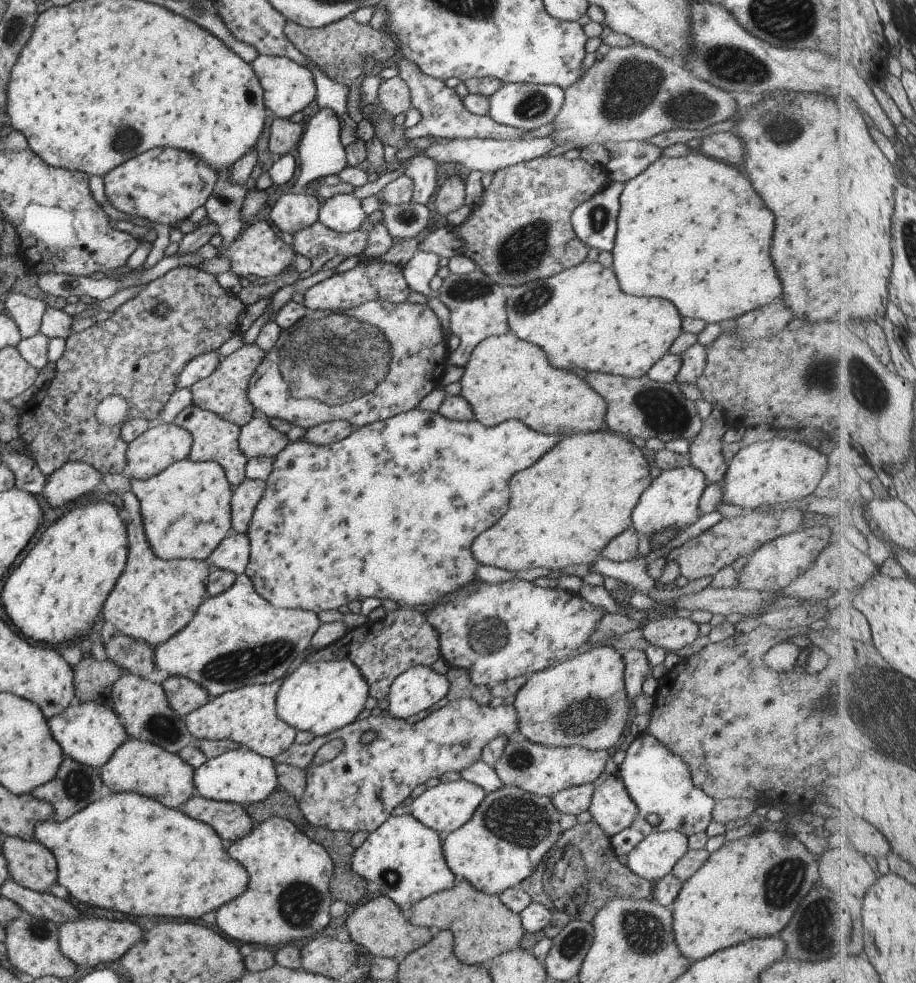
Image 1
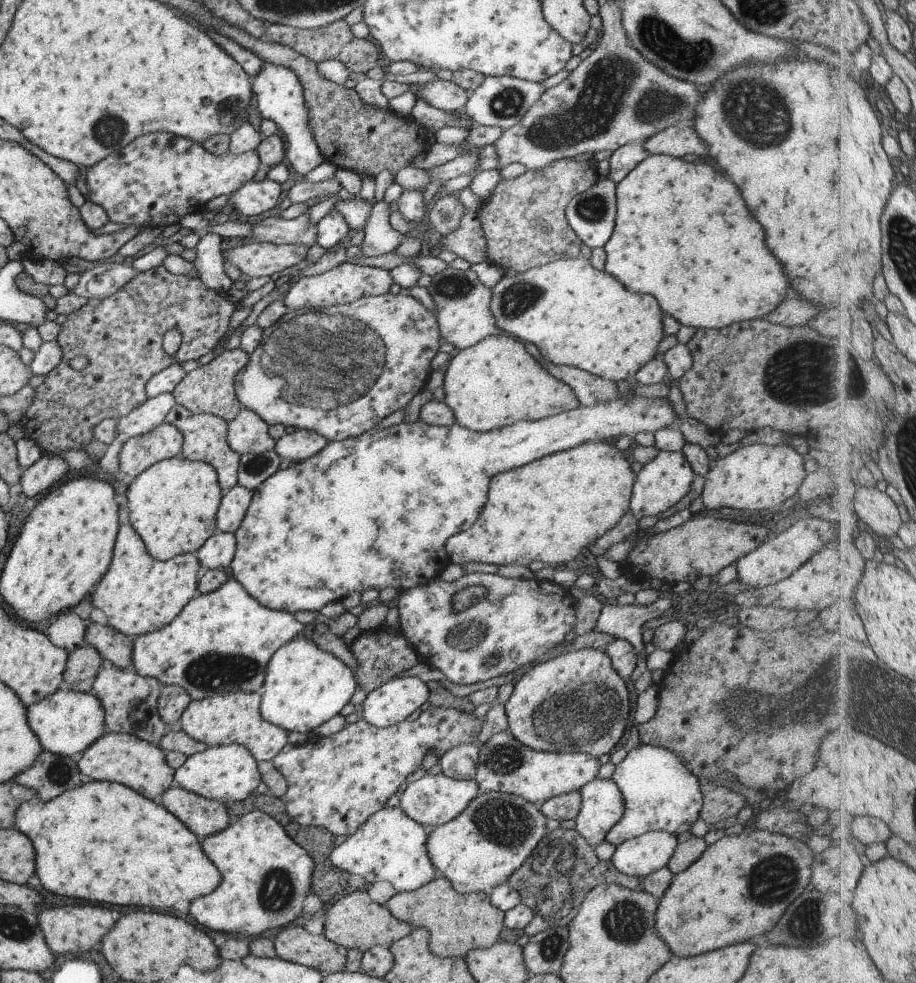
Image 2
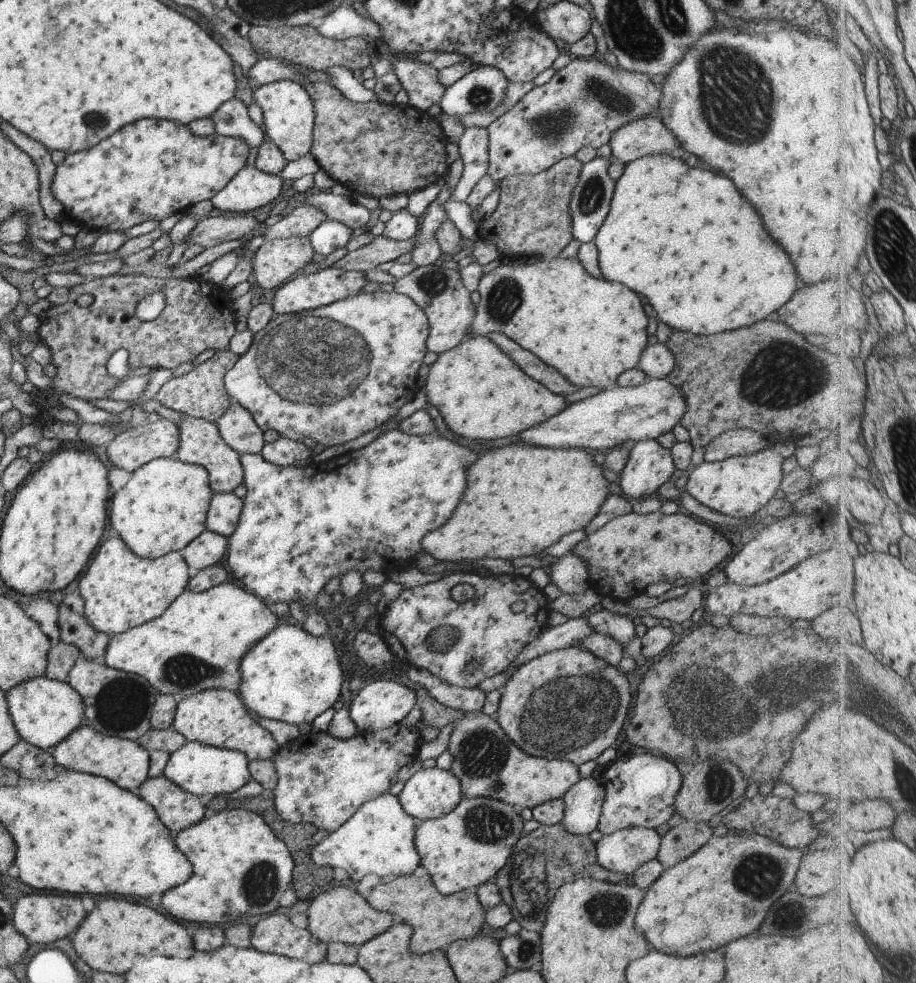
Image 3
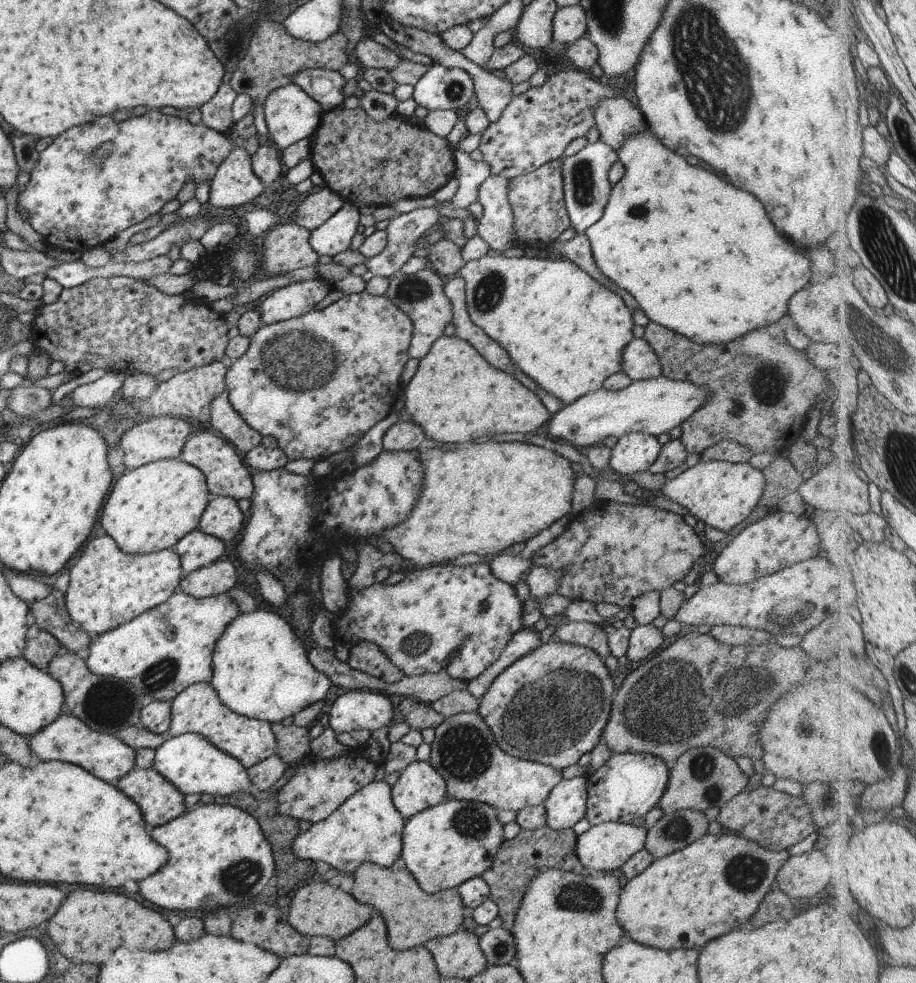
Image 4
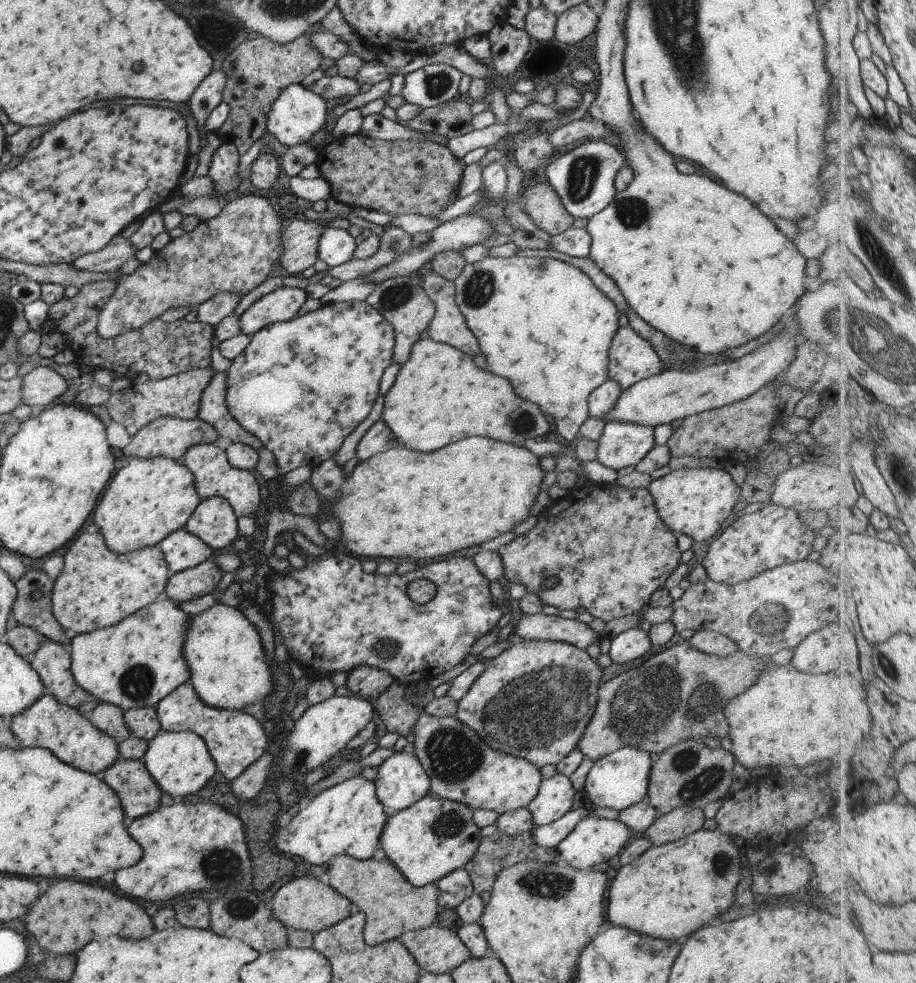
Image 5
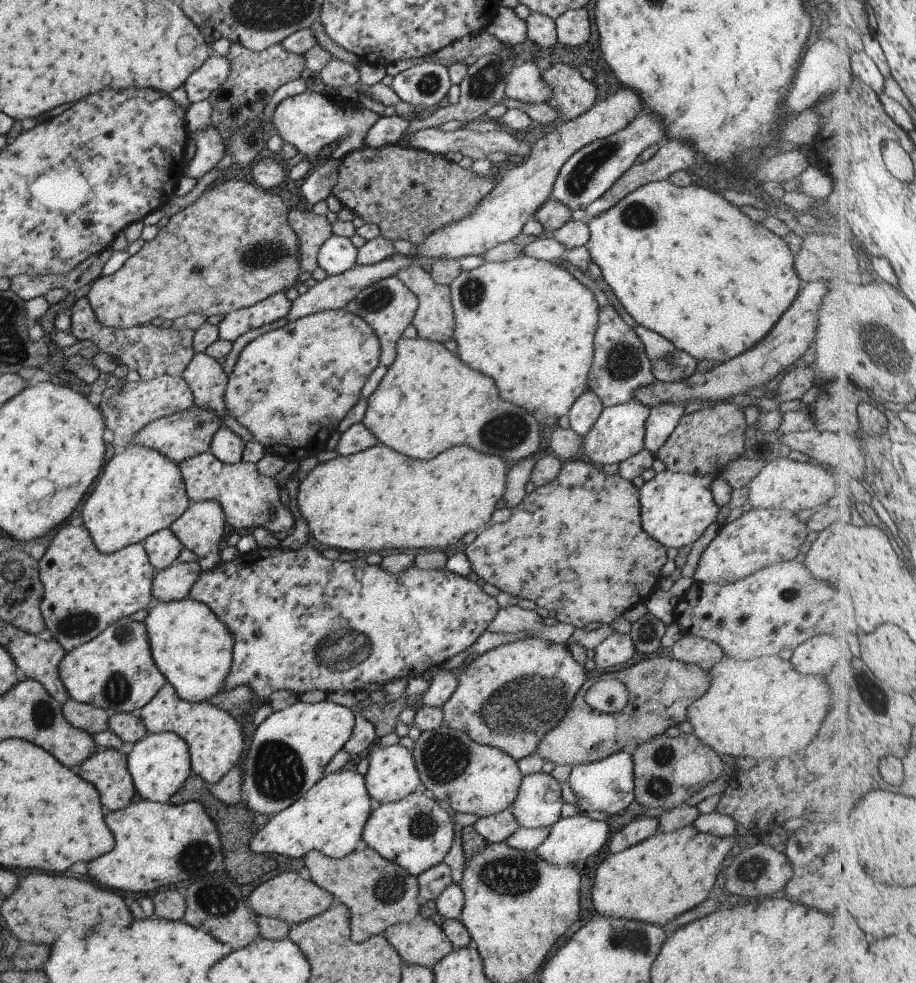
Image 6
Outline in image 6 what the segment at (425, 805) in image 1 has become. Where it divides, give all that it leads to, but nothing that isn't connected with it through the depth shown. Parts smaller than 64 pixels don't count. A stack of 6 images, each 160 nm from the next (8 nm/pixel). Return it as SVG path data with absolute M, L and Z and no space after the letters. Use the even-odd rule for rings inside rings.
M400 744L377 746L369 753L364 785L375 802L392 803L421 789L412 753Z

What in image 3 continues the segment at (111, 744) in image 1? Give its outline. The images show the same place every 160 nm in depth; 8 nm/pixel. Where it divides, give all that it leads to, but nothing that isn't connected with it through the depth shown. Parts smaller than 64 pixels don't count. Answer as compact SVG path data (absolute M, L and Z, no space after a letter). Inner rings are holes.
M35 677L5 693L7 708L18 735L40 749L51 749L83 725L84 702L67 682Z

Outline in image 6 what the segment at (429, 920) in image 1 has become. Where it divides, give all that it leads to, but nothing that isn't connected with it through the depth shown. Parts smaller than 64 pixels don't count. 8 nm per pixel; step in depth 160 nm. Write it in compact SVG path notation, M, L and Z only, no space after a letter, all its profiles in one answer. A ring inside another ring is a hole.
M373 849L353 850L341 860L327 858L319 851L308 852L302 858L311 880L328 893L335 903L341 903L350 912L350 939L354 943L362 943L372 936L381 935L391 925L411 922L418 915L422 902L418 900L417 879L395 863L379 856Z

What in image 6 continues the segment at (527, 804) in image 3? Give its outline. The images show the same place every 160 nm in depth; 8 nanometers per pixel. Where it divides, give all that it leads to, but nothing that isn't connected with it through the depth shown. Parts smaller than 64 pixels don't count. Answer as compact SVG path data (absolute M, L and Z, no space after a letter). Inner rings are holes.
M443 724L434 731L421 731L418 739L413 742L411 753L419 775L421 789L445 804L449 810L463 812L463 814L486 817L509 808L516 799L521 779L524 777L519 772L517 763L501 749L480 745L471 740L466 732L449 728Z

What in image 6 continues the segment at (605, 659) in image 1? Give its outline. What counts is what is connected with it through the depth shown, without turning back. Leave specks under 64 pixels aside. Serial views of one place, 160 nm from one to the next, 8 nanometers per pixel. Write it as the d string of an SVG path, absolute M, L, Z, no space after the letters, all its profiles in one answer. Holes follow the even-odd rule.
M525 637L516 642L499 645L475 658L465 668L457 669L457 686L453 694L440 706L442 724L467 733L480 745L501 749L516 763L517 760L536 752L540 740L569 712L576 692L584 683L585 669L571 657L565 644Z

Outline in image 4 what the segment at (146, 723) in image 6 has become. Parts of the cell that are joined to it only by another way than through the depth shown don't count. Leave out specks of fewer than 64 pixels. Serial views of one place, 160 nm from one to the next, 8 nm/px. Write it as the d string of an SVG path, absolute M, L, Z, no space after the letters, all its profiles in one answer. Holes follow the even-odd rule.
M197 682L187 686L169 704L170 724L166 735L173 737L184 733L199 734L217 750L235 758L245 770L269 756L276 755L275 738L270 724L263 720L239 716L225 708L209 683Z

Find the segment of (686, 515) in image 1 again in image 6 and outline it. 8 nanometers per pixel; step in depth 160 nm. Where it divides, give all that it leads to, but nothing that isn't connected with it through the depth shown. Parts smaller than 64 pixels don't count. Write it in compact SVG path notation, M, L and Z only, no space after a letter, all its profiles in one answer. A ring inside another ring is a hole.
M637 401L604 407L582 438L581 458L595 467L619 464L644 448L644 424L649 409Z

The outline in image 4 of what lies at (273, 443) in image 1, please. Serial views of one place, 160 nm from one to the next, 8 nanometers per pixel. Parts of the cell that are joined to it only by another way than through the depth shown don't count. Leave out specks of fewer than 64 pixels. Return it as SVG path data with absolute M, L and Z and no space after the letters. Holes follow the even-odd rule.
M225 390L211 400L208 422L236 452L244 454L260 445L260 435L249 428L231 408Z

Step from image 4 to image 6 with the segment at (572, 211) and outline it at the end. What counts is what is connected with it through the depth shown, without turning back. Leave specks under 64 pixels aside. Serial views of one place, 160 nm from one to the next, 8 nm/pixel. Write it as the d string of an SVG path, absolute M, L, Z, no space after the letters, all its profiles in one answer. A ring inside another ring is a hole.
M639 113L625 128L574 152L562 165L553 183L550 198L564 204L570 210L585 210L597 200L627 170L644 148L663 141L661 126L655 116Z

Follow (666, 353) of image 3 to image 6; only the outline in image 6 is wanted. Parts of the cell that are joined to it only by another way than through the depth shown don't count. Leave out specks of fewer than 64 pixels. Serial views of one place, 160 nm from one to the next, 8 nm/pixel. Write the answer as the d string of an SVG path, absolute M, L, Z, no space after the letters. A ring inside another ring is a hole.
M611 306L598 308L598 325L593 346L587 390L593 391L601 399L603 408L629 401L637 388L655 380L642 342Z

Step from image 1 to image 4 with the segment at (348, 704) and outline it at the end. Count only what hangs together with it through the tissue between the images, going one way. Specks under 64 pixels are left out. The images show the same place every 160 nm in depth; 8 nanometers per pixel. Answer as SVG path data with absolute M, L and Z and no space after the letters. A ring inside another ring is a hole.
M254 610L251 613L239 612L223 630L223 634L215 642L215 650L211 656L211 680L209 686L217 692L219 702L231 712L248 718L281 723L283 718L294 716L317 700L327 699L332 683L325 674L317 672L309 660L299 638L293 634L291 626L277 616L275 612Z

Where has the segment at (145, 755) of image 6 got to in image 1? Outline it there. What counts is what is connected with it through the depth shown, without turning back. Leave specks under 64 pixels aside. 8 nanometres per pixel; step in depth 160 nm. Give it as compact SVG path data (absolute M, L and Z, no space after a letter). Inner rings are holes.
M247 748L233 749L207 759L193 771L195 794L206 799L230 802L242 806L265 800L276 788L274 762L269 757L262 757Z

